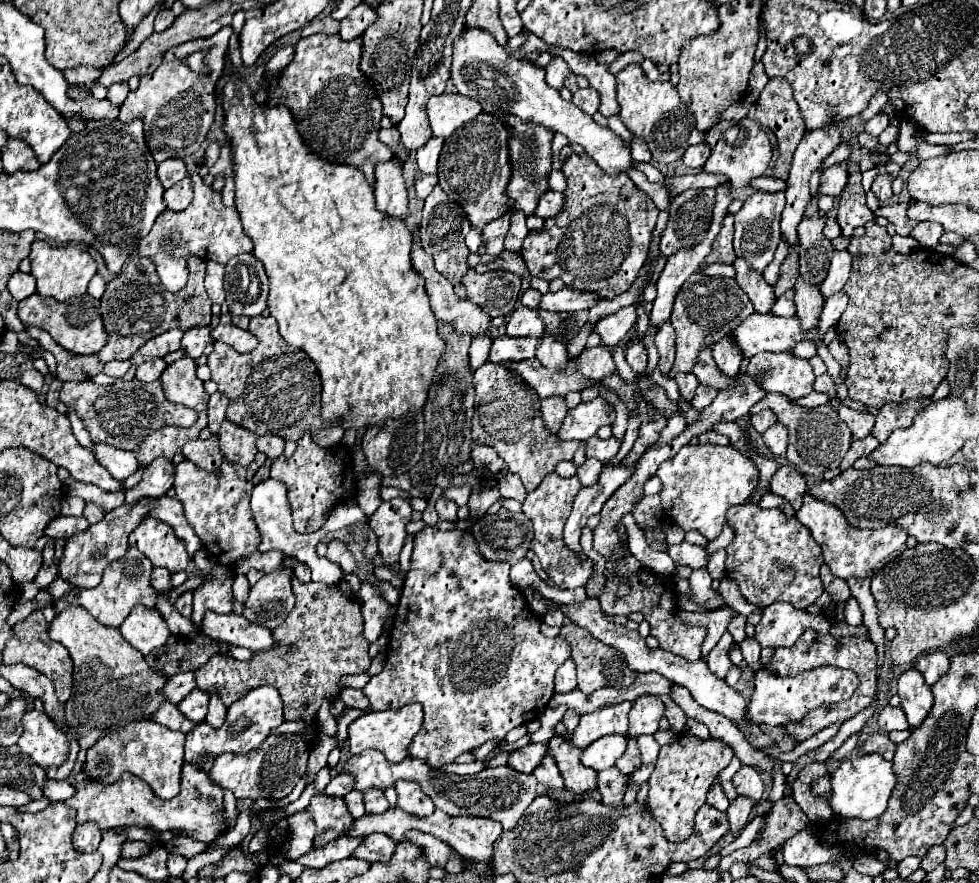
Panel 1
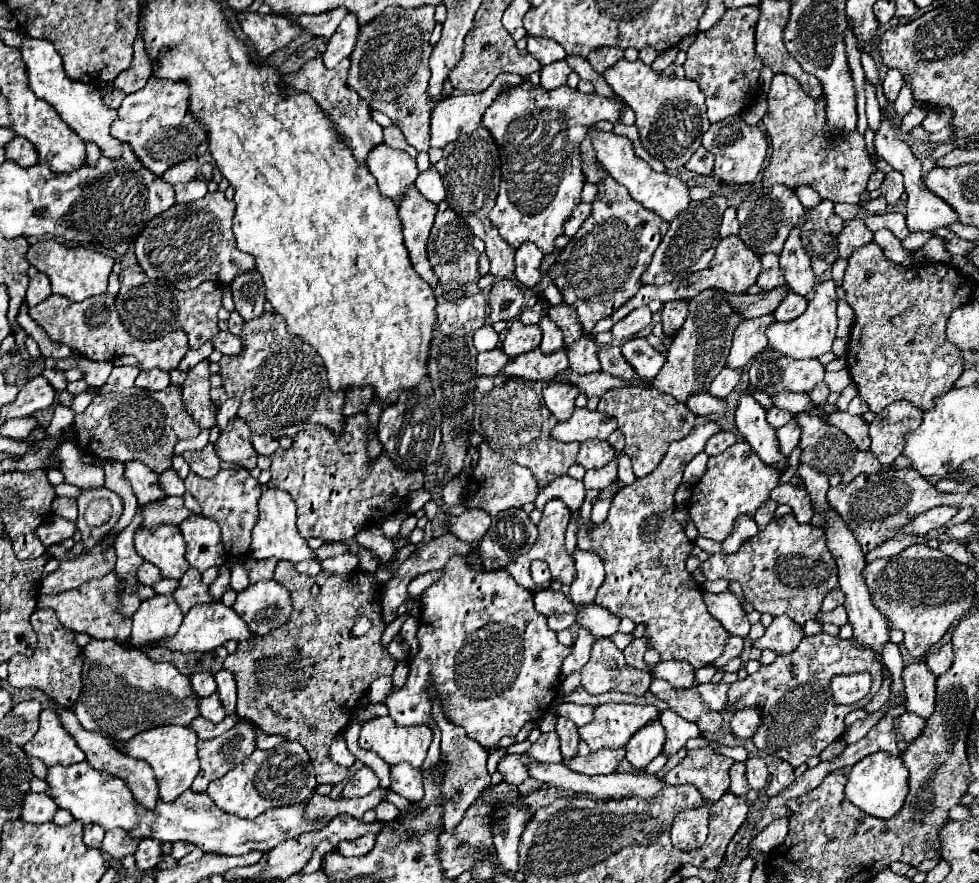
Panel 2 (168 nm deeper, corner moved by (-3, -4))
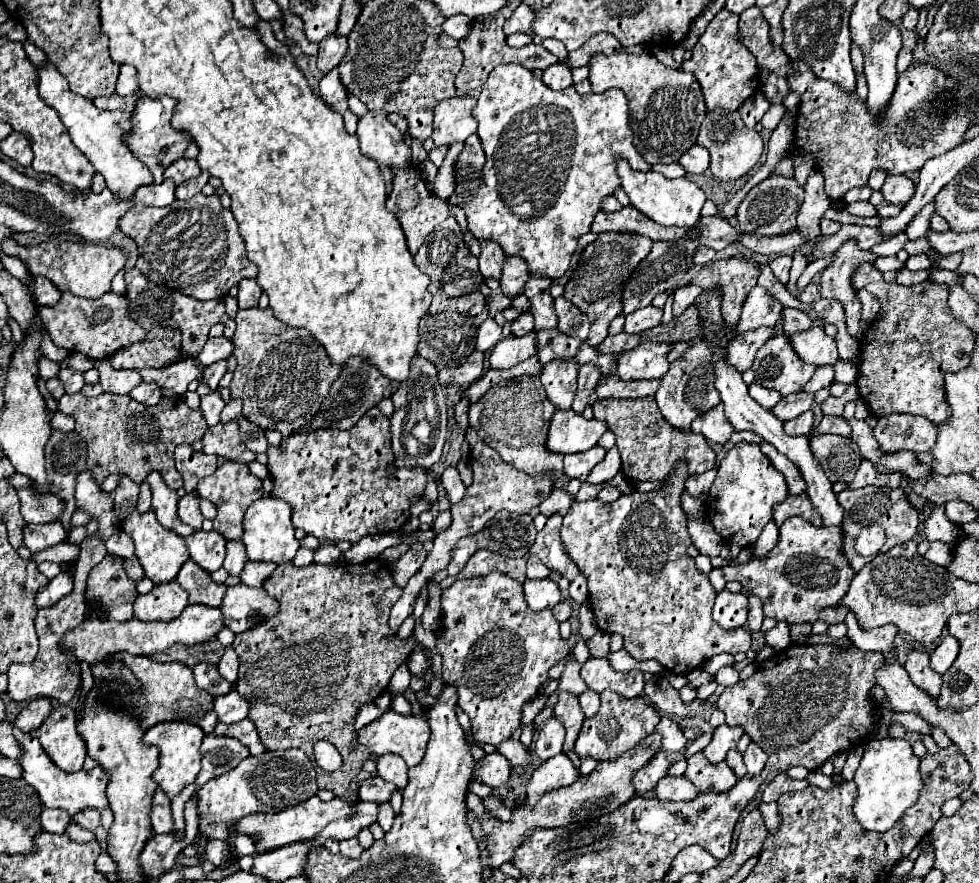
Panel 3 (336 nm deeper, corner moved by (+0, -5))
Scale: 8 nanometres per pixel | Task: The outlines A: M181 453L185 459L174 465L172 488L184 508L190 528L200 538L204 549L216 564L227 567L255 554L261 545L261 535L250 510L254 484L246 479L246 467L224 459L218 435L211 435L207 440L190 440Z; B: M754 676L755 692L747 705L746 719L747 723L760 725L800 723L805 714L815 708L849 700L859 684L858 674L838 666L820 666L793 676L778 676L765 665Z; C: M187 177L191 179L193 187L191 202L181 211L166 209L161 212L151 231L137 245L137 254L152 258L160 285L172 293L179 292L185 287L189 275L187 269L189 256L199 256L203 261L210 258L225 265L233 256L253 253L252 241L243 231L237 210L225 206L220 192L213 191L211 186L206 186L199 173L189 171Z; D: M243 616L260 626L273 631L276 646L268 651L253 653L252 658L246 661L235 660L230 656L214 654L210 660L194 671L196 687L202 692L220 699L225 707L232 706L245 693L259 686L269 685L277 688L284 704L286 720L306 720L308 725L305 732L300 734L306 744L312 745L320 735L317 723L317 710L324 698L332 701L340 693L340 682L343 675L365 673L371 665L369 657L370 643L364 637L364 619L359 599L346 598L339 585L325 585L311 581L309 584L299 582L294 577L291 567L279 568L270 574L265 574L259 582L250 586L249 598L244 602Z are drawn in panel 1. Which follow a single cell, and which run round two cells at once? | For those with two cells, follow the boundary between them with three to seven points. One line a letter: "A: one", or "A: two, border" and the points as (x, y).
A: two, border (185, 459), (208, 470), (215, 469), (224, 459)
B: one
C: one
D: two, border (294, 577), (291, 580), (292, 593), (295, 598), (294, 606), (286, 618), (272, 630)

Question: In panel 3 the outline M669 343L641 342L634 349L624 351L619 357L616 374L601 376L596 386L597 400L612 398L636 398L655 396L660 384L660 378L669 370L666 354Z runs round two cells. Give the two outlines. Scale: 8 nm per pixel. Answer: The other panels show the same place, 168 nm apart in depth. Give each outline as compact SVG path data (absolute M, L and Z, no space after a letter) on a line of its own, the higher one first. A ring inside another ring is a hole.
M641 342L634 349L624 351L619 357L616 374L622 380L660 379L669 370L666 354L670 349L669 343Z
M617 374L601 376L596 386L597 400L655 396L660 379L622 380Z

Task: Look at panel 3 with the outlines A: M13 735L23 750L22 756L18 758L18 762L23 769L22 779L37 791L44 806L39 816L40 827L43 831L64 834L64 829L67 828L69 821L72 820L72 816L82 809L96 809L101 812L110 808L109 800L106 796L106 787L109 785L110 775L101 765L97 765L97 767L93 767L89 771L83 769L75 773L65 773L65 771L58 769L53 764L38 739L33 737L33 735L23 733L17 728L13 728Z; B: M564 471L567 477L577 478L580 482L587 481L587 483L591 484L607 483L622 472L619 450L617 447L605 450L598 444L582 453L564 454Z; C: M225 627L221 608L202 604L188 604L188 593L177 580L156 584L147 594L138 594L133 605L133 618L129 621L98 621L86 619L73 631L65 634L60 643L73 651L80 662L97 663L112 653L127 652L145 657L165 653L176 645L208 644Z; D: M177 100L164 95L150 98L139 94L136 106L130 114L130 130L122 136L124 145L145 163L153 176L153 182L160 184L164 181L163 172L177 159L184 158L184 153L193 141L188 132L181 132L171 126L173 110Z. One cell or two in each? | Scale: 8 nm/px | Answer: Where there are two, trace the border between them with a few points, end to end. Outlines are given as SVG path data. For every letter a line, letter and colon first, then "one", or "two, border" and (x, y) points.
A: two, border (44, 807), (60, 808), (71, 816)
B: two, border (607, 450), (604, 456), (590, 470), (586, 480)
C: two, border (188, 604), (171, 620), (144, 621), (133, 618)
D: one

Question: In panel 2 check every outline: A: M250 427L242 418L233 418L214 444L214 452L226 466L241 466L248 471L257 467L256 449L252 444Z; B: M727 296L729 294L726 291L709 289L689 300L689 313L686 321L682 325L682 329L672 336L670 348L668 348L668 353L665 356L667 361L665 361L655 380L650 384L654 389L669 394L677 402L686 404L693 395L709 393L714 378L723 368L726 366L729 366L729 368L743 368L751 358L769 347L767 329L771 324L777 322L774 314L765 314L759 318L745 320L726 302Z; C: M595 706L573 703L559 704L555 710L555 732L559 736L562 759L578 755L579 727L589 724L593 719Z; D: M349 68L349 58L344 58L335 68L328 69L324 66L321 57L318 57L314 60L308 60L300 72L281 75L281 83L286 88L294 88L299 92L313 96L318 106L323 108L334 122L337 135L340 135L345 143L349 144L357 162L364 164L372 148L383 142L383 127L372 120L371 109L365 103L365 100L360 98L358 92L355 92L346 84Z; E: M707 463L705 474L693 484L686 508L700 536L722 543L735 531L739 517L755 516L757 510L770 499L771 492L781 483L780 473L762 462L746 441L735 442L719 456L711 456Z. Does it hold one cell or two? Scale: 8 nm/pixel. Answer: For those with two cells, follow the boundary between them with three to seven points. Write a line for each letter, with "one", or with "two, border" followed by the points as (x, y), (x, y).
A: one
B: two, border (744, 320), (733, 330), (726, 365)
C: two, border (556, 711), (568, 717), (578, 727)
D: one
E: one

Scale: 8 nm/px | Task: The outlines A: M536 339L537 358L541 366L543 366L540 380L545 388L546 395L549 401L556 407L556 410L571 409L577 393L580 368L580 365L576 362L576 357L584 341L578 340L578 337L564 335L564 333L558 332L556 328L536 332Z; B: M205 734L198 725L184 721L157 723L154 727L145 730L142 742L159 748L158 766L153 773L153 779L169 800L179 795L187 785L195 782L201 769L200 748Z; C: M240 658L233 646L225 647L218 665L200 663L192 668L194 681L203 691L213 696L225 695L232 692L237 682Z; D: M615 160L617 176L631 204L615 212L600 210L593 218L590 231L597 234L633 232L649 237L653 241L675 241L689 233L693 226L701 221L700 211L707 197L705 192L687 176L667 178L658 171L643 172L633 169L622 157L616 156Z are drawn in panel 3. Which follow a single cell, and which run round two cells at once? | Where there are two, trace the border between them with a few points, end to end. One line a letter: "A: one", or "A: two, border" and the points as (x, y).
A: two, border (575, 360), (555, 359), (550, 360), (543, 366)
B: one
C: two, border (216, 665), (218, 672), (233, 685)
D: two, border (630, 206), (637, 208), (658, 223), (690, 229)

